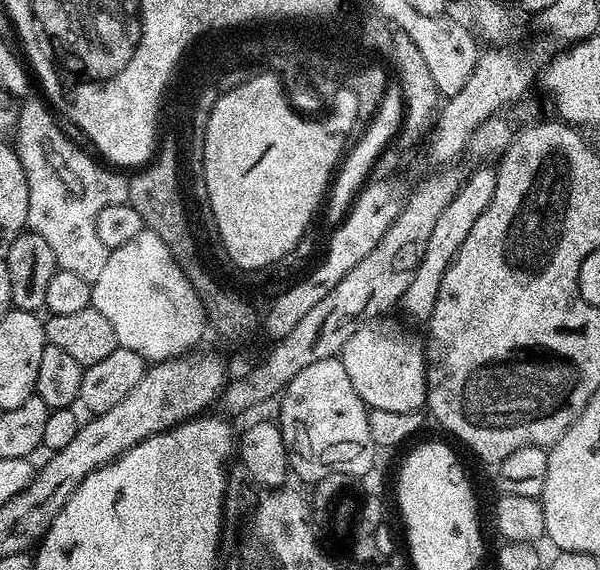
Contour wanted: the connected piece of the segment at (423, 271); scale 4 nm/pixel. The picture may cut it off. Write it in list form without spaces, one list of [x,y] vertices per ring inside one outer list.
[[[475,167],[472,173],[466,174],[462,187],[453,195],[453,203],[441,211],[441,219],[437,219],[437,227],[433,227],[433,235],[429,235],[429,247],[425,247],[425,259],[417,267],[413,275],[413,283],[405,291],[401,302],[404,309],[411,317],[416,317],[420,323],[431,320],[433,303],[437,303],[437,291],[441,291],[441,279],[449,267],[449,263],[457,255],[461,243],[465,243],[465,235],[469,235],[473,223],[481,216],[481,211],[489,207],[489,199],[493,199],[493,190],[497,188],[497,175],[491,167]]]

